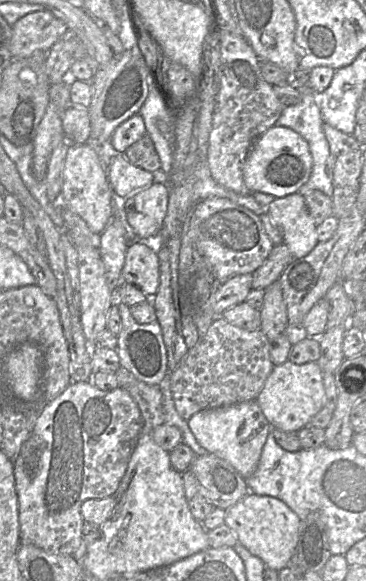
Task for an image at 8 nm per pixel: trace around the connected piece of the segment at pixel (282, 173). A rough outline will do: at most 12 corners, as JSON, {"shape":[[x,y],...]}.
{"shape":[[274,125],[243,166],[251,192],[298,192],[311,169],[306,140]]}

